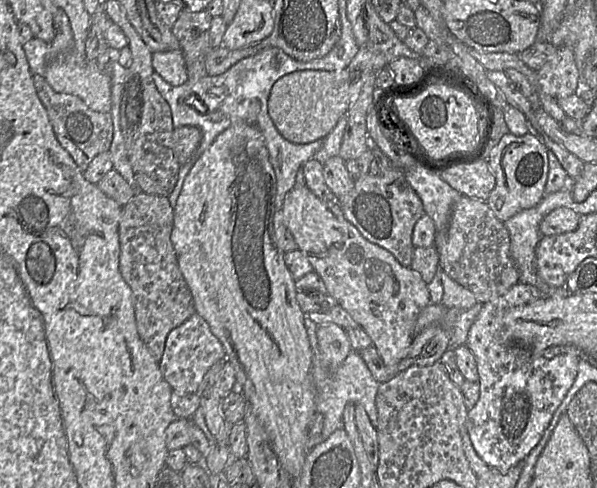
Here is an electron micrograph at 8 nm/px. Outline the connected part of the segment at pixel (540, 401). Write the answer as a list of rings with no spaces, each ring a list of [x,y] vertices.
[[[519,281],[504,295],[483,304],[465,342],[475,357],[480,387],[477,403],[468,410],[466,430],[476,453],[490,468],[507,471],[523,463],[539,443],[577,376],[578,356],[538,356],[509,338],[504,327],[507,311],[543,296],[535,286]]]

